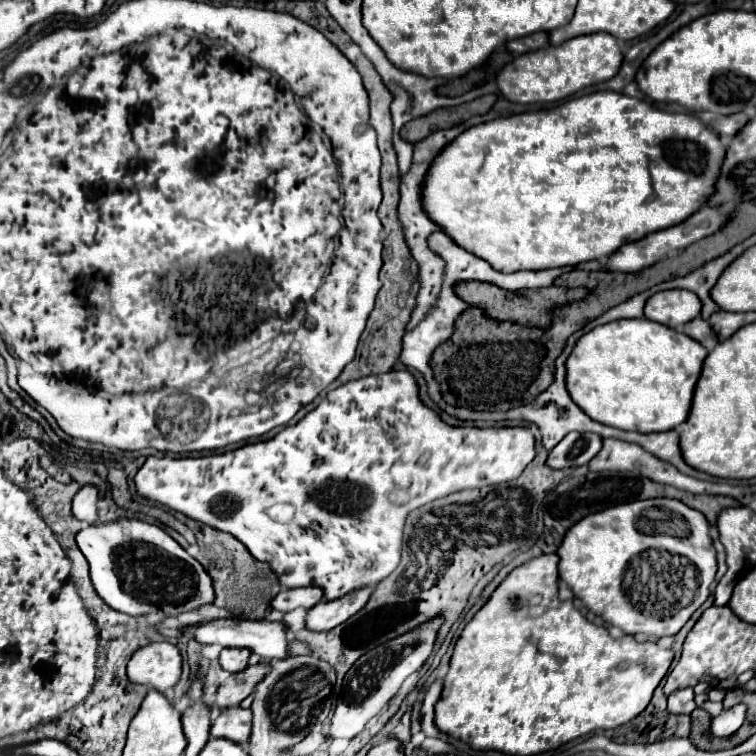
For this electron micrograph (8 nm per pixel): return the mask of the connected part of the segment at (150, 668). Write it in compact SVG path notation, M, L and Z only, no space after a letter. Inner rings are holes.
M152 642L146 648L134 652L128 662L128 678L136 684L148 684L150 688L164 692L172 688L182 672L182 658L174 644Z

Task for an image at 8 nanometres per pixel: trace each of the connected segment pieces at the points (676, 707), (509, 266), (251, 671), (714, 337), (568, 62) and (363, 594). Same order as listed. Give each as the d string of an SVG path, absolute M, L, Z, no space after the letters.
M690 688L676 690L668 696L668 712L672 714L692 714L694 708L694 692Z
M612 90L586 94L582 98L572 98L564 104L558 104L548 110L514 114L508 118L498 118L486 124L478 124L462 132L454 142L450 142L440 156L432 162L432 168L426 176L426 184L422 188L424 194L424 210L430 218L442 226L450 238L466 248L468 252L476 254L478 258L490 262L500 272L516 272L516 270L546 270L546 268L562 268L562 266L576 266L588 260L600 260L612 256L620 246L626 242L636 242L652 232L670 228L680 224L686 216L692 216L706 204L706 196L710 196L710 184L714 184L714 176L718 176L718 168L722 168L722 156L726 156L726 144L720 142L718 134L704 124L694 114L676 114L664 112L656 106L620 94Z
M258 662L254 666L248 666L244 672L238 674L230 674L218 690L218 698L216 698L216 708L228 708L228 706L236 706L240 704L246 696L250 696L256 688L256 684L262 680L262 676L266 676L266 672L270 672L270 666L266 662Z
M696 318L696 320L688 322L688 324L684 326L684 334L688 334L690 338L694 338L694 340L710 346L710 348L720 342L720 340L718 340L718 334L716 334L716 332L712 330L712 326L710 326L706 320L702 320L702 318Z
M586 34L572 40L566 40L560 46L548 46L536 52L528 52L515 58L498 74L498 86L506 100L518 104L534 104L534 102L556 102L572 96L574 92L610 80L618 74L622 66L622 50L614 36Z
M358 588L358 592L350 592L350 596L342 596L342 600L328 600L318 602L310 608L306 618L306 628L314 632L326 632L354 616L358 610L366 606L374 588Z

